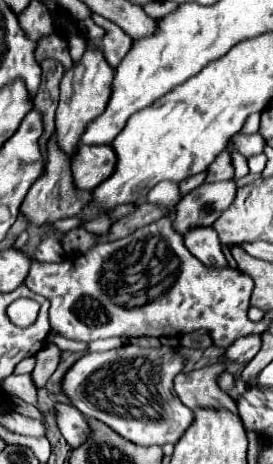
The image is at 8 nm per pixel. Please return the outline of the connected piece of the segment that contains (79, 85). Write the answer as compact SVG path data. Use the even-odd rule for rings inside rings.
M86 50L82 60L72 66L62 78L60 84L60 104L56 110L56 134L58 134L58 144L62 150L72 156L76 146L78 146L78 134L86 128L90 120L102 114L106 108L106 102L110 98L110 86L112 86L114 70L108 66L108 62L102 58L100 50Z

